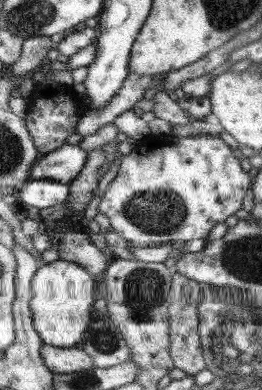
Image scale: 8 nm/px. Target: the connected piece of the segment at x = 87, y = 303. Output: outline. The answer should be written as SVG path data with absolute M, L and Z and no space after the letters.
M56 261L40 265L31 279L31 311L34 331L42 344L57 348L78 346L88 329L90 307L94 303L94 279L80 264Z

